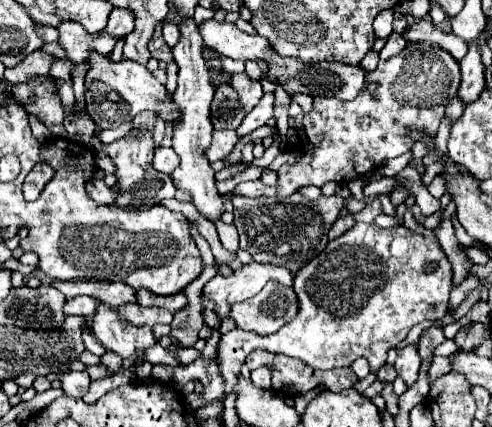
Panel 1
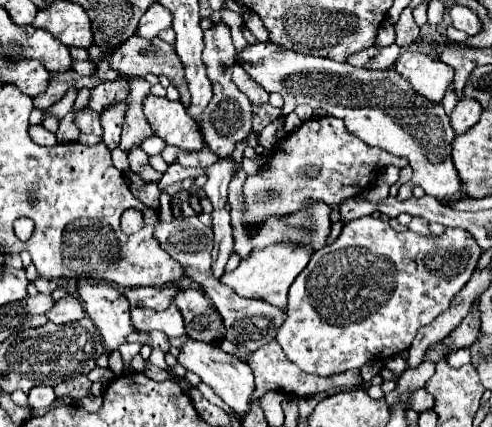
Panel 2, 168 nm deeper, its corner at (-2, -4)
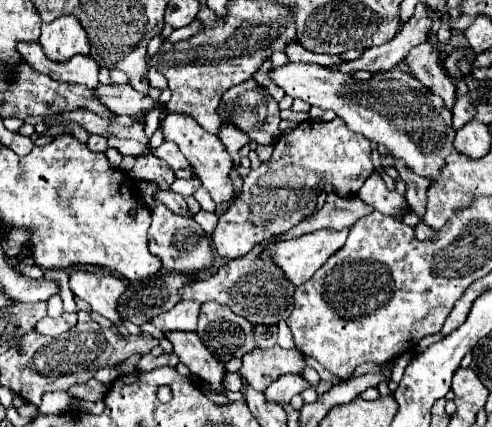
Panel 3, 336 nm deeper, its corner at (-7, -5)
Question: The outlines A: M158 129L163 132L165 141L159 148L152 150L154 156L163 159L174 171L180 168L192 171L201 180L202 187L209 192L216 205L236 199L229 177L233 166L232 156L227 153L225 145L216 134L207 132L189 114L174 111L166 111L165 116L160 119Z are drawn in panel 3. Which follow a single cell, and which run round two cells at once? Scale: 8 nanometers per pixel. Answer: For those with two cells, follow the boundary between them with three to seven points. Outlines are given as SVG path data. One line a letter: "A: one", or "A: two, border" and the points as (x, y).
A: two, border (165, 141), (170, 140), (178, 148), (180, 153), (190, 163), (192, 170)

